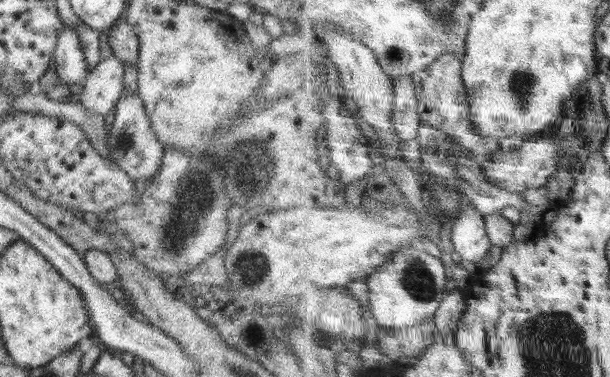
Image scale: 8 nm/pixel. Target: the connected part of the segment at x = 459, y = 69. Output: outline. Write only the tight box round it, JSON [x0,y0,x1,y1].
[413,54,501,165]

